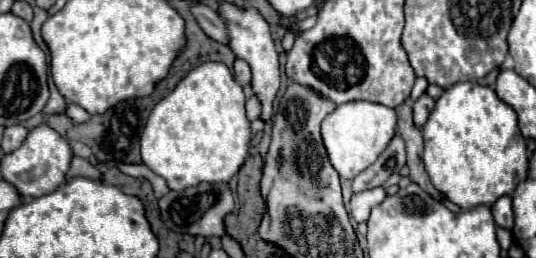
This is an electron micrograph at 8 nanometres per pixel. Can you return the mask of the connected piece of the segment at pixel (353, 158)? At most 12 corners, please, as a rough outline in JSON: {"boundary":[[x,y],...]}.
{"boundary":[[344,102],[322,120],[328,158],[348,180],[394,134],[394,110]]}

